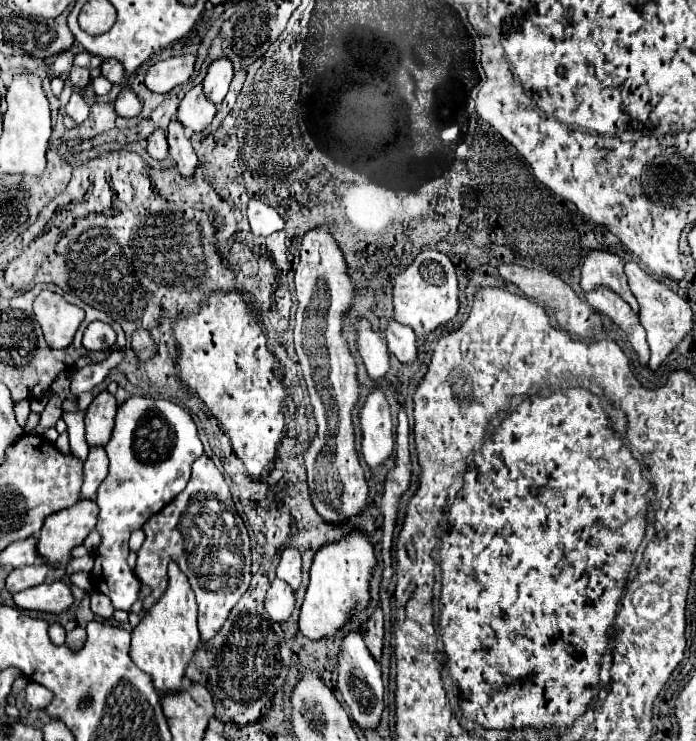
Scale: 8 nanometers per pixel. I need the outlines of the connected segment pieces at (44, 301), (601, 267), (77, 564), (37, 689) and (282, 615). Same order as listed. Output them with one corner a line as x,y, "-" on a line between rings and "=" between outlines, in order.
49,289
41,291
35,297
33,313
43,329
45,341
51,347
67,347
85,317
81,307
71,305
59,293
53,293
=
591,249
589,255
585,257
585,263
581,267
581,287
585,291
591,291
595,287
611,287
615,293
619,293
631,307
633,311
639,311
637,299
633,297
627,277
623,273
623,259
605,251
605,249
=
89,553
85,557
79,557
79,559
71,559
69,565
67,565
67,573
73,573
73,571
91,571
94,567
94,556
=
35,681
27,683
25,693
26,700
32,709
44,709
53,699
53,693
=
275,579
267,591
265,597
265,611
269,613
269,617
273,621
287,621
291,611
293,611
293,589
289,589
289,585
285,585
285,581

